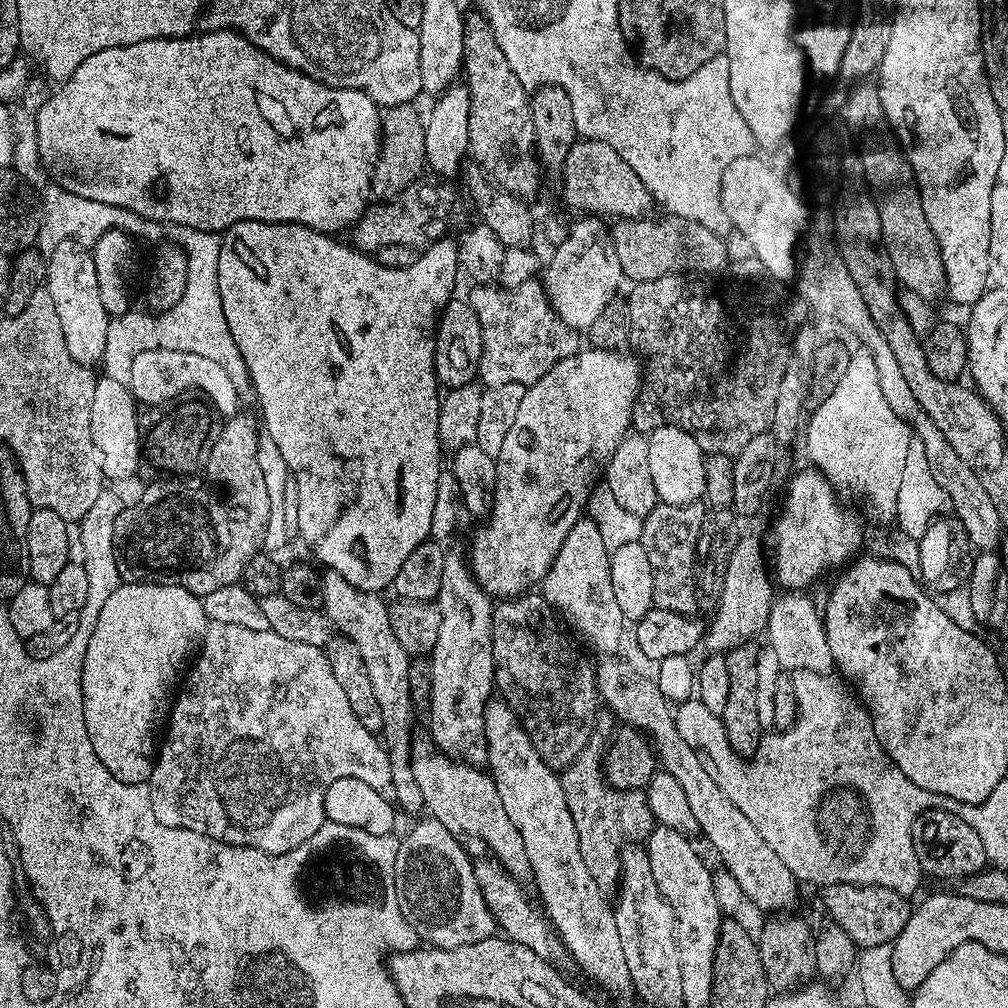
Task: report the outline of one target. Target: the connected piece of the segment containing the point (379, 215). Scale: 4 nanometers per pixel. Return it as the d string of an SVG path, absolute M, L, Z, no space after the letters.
M422 183L405 189L392 200L376 202L365 208L350 229L351 243L365 254L374 254L380 247L397 244L420 250L429 241L441 239L448 228L448 208L444 205L444 196L434 185Z

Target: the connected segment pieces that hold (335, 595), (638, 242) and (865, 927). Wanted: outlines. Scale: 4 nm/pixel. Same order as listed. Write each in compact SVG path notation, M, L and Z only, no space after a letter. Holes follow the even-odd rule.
M331 570L323 573L320 585L324 599L322 611L328 617L331 627L337 633L350 637L362 650L364 671L368 673L368 681L374 690L378 706L382 710L384 723L382 743L387 748L390 758L391 795L394 800L394 795L396 795L395 803L401 813L421 811L424 808L424 799L418 790L418 782L414 782L412 769L414 705L410 698L410 678L408 677L410 657L406 654L406 650L402 650L402 646L398 646L398 638L394 638L394 630L390 630L388 604L380 601L381 597L377 593L363 592L350 586L350 582L342 578L342 574Z
M671 214L661 215L661 220L641 218L617 219L611 225L614 250L618 254L618 266L629 281L657 280L677 274L708 274L715 268L728 264L728 252L724 249L725 237L714 230L706 230L693 220ZM616 224L616 225L615 225Z
M829 884L823 892L825 910L832 915L842 930L846 930L846 934L850 934L850 938L861 949L891 944L898 938L898 934L902 934L902 930L906 930L906 922L910 922L912 917L913 905L909 897L882 886Z

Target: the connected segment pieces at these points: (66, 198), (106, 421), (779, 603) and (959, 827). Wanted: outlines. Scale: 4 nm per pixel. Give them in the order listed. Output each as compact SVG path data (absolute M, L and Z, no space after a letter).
M52 182L52 185L42 196L42 215L40 218L40 235L38 237L39 251L47 254L55 250L59 244L67 240L73 241L81 246L91 245L102 233L112 228L119 228L128 232L129 235L142 237L154 243L161 241L166 232L165 227L156 221L146 221L132 212L123 211L121 214L114 214L114 209L102 202L83 200L78 194L70 194L59 183Z
M101 375L94 387L94 402L91 403L90 433L101 464L105 481L128 480L142 464L142 428L136 417L138 402L132 396L127 384L116 382Z
M798 590L782 595L779 595L771 606L766 631L768 646L777 651L783 669L792 672L806 669L829 673L835 664L833 654L830 653L830 644L826 640L824 619L819 605L816 606L813 600L806 596L807 593Z
M929 810L917 816L912 823L912 842L916 845L921 869L940 880L959 882L964 876L984 870L989 863L977 830L963 815L955 812Z

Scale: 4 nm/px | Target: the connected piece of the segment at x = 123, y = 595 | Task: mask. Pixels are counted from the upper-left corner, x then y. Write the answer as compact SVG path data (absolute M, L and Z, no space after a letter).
M124 582L118 590L114 590L114 594L110 594L110 598L106 598L106 602L102 602L102 614L98 614L94 634L90 634L90 646L86 646L82 666L82 702L90 746L94 746L98 762L110 770L115 780L123 784L143 785L152 776L158 755L158 737L174 703L172 687L176 679L177 684L181 679L180 663L197 651L209 623L203 599L173 584Z

